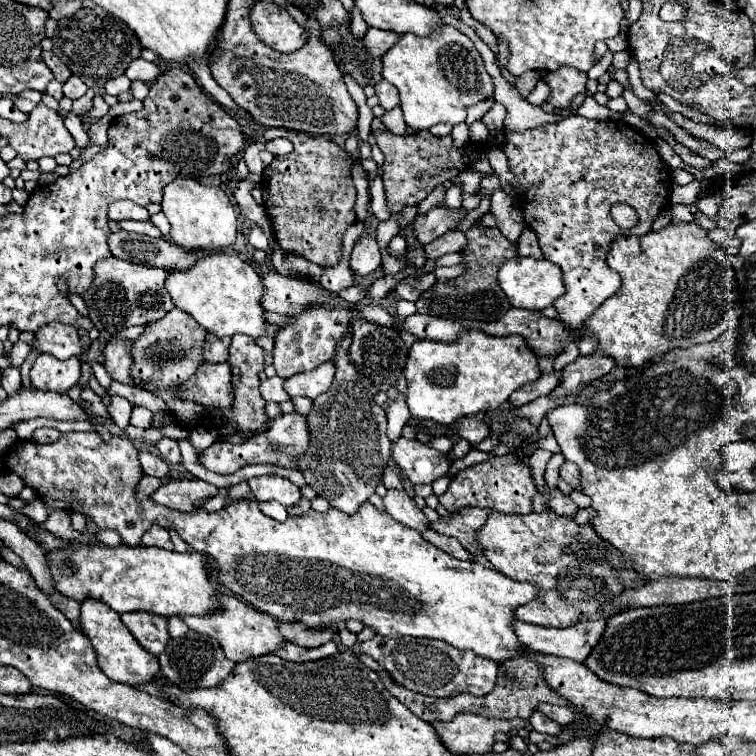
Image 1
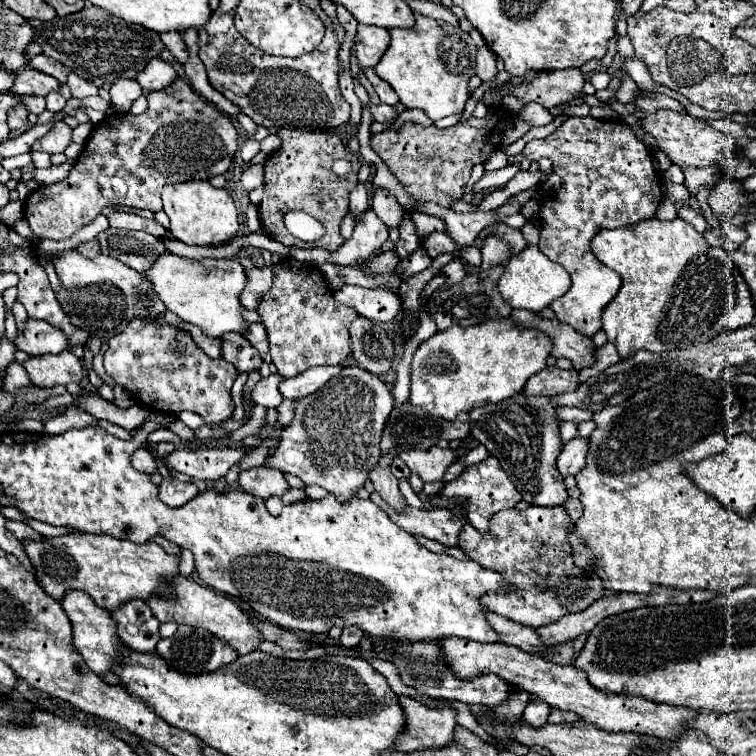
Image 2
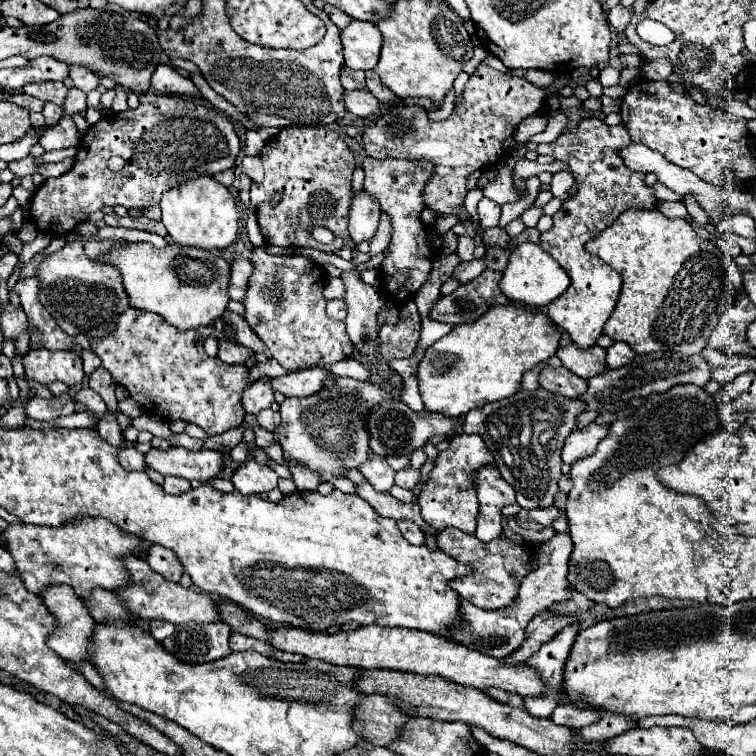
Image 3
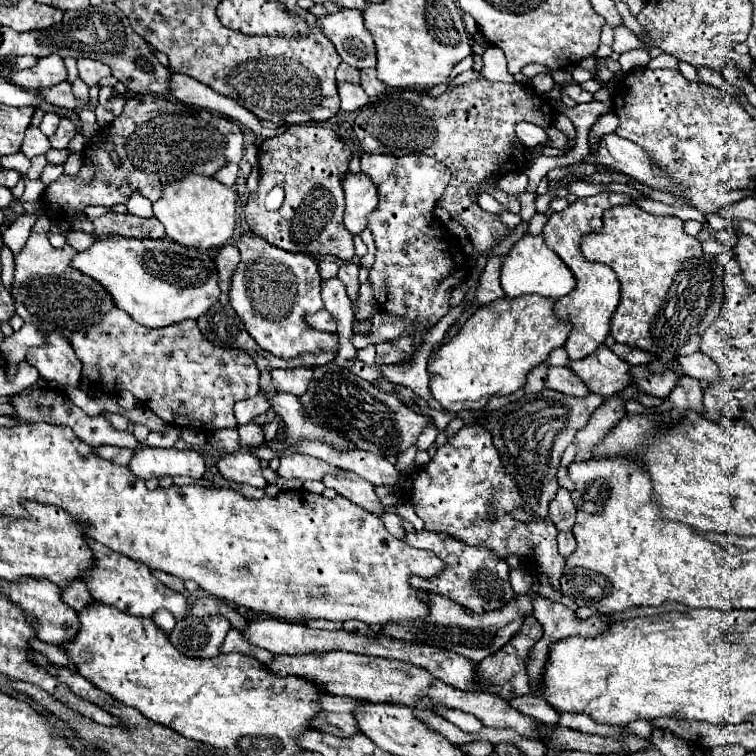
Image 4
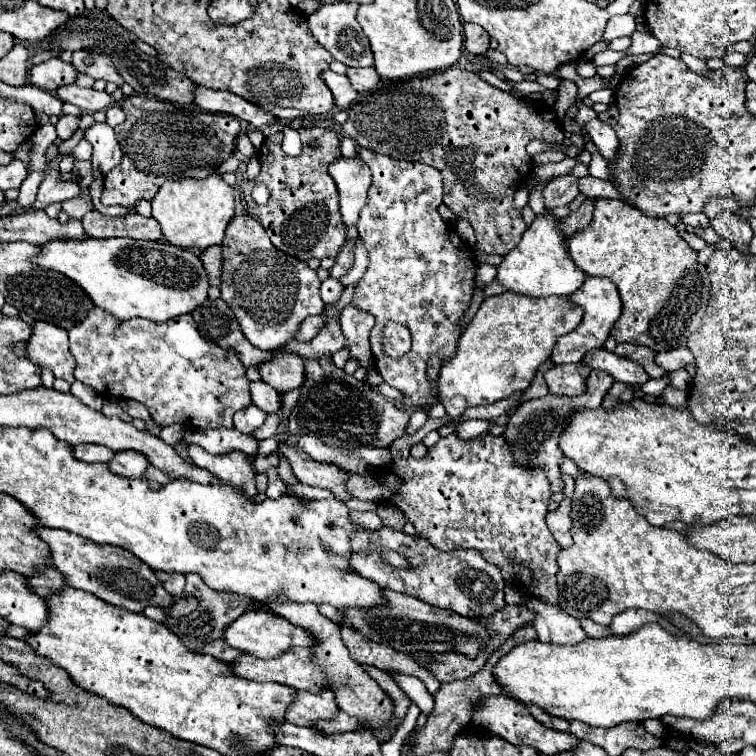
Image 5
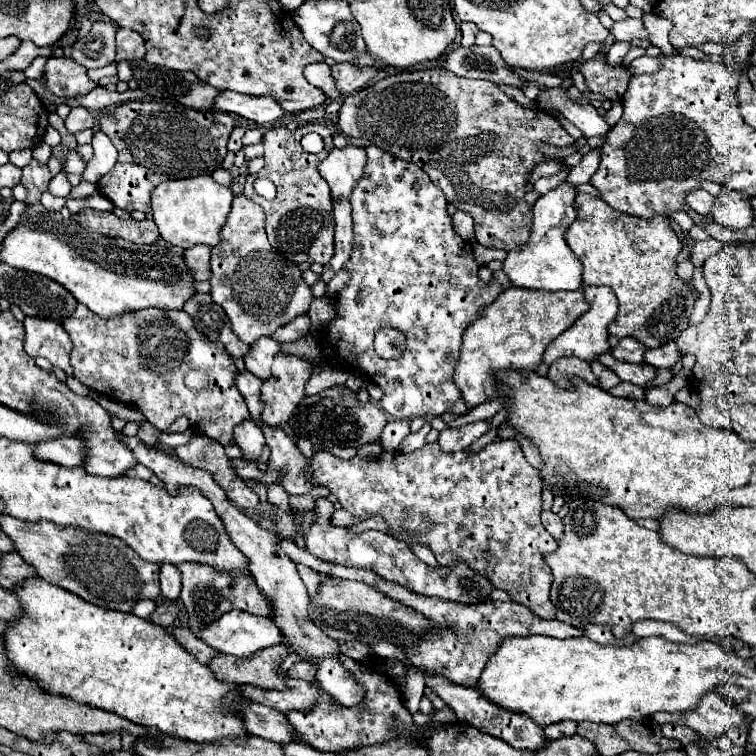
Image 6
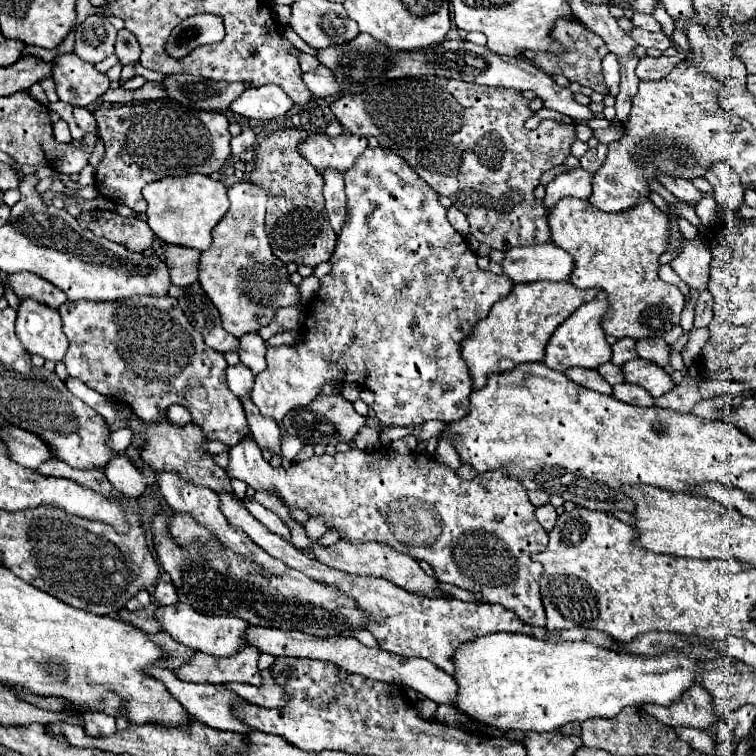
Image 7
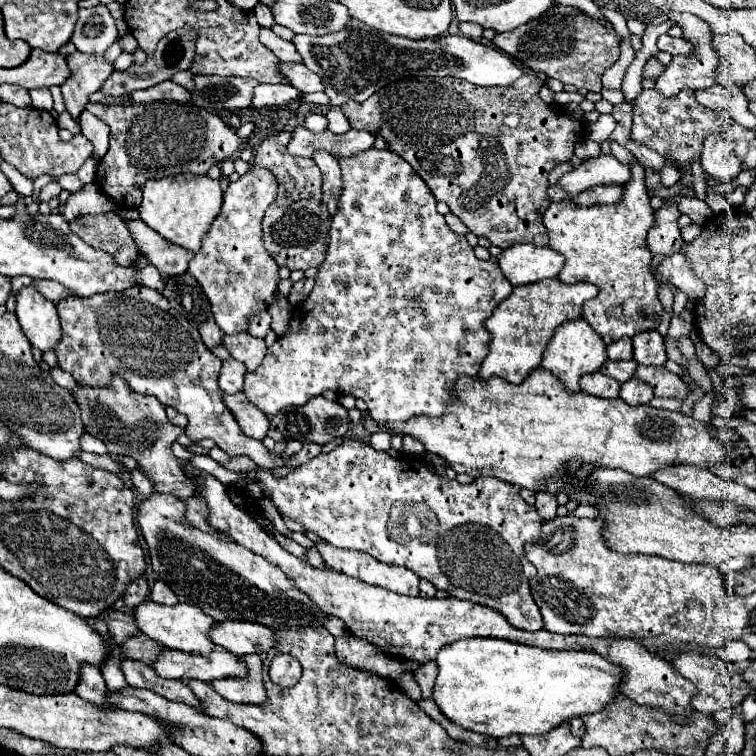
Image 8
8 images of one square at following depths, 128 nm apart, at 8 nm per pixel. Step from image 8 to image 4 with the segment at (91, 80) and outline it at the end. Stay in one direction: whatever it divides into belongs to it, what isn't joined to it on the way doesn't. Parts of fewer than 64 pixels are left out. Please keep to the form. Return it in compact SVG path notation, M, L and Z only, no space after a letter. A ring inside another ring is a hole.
M60 56L40 58L36 66L28 70L10 70L10 82L22 86L26 90L40 90L66 80L66 66Z

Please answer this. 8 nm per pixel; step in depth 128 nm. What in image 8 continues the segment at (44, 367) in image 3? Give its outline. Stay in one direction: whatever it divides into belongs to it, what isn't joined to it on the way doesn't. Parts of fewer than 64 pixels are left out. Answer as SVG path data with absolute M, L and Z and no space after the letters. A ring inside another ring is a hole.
M34 286L22 288L16 296L16 316L28 342L40 352L54 350L62 338L56 304L46 300Z

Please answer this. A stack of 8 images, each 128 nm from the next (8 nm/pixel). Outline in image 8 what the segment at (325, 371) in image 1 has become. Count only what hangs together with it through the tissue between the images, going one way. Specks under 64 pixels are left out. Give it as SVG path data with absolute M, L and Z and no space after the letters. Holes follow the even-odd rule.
M232 334L232 336L224 336L224 346L228 348L228 352L232 354L232 358L240 360L246 364L248 372L254 372L264 354L266 354L266 344L262 338L254 338L250 334Z

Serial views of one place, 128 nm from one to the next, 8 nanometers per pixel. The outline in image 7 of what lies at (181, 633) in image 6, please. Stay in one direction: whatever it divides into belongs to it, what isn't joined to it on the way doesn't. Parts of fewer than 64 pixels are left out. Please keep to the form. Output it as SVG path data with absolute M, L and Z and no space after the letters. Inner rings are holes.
M158 632L158 634L150 636L150 638L152 638L158 646L164 648L164 658L158 662L158 666L176 670L176 668L180 668L182 664L188 664L188 662L194 658L194 654L196 654L196 650L180 644L180 642L174 640L168 632L166 632L166 634L164 634L164 632Z

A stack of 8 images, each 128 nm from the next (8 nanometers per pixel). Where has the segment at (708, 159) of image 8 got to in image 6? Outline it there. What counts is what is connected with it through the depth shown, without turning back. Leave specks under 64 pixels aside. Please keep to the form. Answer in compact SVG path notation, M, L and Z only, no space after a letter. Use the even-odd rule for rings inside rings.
M724 186L724 192L716 198L716 206L712 208L714 220L728 230L748 230L754 222L754 212L748 204L742 202L740 192Z

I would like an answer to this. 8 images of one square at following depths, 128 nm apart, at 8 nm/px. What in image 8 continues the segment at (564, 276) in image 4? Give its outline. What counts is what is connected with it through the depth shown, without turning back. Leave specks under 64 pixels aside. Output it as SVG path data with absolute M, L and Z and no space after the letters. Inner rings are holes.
M598 156L586 164L580 164L572 172L566 172L558 186L566 192L568 198L576 198L580 192L592 186L624 186L630 180L630 168L618 162L614 156ZM516 244L498 256L498 266L512 286L556 278L564 268L564 256L552 248Z

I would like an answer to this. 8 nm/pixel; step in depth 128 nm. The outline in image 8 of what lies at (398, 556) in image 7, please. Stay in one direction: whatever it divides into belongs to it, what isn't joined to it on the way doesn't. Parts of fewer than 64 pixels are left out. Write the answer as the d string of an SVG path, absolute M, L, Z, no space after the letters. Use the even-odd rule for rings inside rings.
M316 544L322 560L326 562L328 568L354 576L362 582L374 584L388 588L396 594L406 594L406 596L418 596L418 576L404 568L404 566L388 566L374 556L358 550L342 550L332 544Z

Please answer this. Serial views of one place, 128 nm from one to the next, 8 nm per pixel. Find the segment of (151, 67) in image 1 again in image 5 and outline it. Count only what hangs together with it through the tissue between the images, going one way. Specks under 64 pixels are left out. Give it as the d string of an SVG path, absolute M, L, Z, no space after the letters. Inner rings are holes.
M204 86L194 88L194 104L202 110L208 110L208 112L216 112L216 114L224 112L224 114L236 116L256 128L262 128L264 124L270 124L274 120L272 114L260 110L258 106L252 106L252 102L248 102L244 98L238 98L228 92L210 90Z

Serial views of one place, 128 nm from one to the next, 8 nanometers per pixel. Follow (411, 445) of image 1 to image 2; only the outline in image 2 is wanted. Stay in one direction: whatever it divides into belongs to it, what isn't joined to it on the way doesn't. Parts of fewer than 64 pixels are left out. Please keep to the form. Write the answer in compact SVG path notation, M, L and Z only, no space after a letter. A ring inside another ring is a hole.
M470 436L458 450L442 450L440 446L432 446L428 450L406 450L400 454L400 458L410 468L410 472L416 472L422 478L422 482L436 482L442 480L450 464L454 464L460 456L468 454L478 444L480 442Z

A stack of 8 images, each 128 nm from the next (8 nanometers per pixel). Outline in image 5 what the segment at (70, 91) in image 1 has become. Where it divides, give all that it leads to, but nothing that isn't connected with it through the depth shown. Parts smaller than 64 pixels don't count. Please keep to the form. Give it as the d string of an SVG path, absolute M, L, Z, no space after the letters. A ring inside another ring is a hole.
M80 50L80 52L74 52L72 56L72 64L76 66L76 70L80 74L88 74L92 78L102 78L106 82L116 82L118 86L122 86L122 78L120 74L116 72L116 68L112 66L112 60L108 56L102 56L102 54L96 54L96 52L86 52L86 50Z

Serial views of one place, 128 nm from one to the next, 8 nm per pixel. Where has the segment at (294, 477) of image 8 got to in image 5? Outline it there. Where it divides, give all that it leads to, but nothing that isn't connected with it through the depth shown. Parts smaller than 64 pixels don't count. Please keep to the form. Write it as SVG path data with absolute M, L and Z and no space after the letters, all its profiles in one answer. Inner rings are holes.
M250 404L250 406L246 406L246 408L242 408L242 410L238 410L234 414L234 428L244 432L244 434L252 434L252 430L256 430L256 428L260 428L264 424L266 416L268 414L264 410ZM486 432L478 438L462 440L458 438L458 434L450 434L446 438L440 438L438 444L428 450L428 456L424 460L410 458L410 460L392 462L388 468L378 472L376 478L350 474L348 490L354 498L360 500L392 502L396 508L400 508L406 514L406 520L410 520L416 526L416 532L428 538L432 544L436 544L436 548L444 552L474 548L482 552L490 564L496 564L502 570L504 580L516 578L516 582L524 584L526 590L532 588L532 594L538 596L540 600L548 604L558 602L556 558L562 548L552 538L546 526L548 500L550 500L548 480L538 470L526 472L524 468L520 468L514 462L512 452L502 436Z

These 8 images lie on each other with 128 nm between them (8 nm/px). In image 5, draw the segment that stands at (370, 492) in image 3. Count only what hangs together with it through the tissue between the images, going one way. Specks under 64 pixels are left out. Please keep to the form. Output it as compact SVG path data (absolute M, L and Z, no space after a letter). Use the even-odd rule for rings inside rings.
M280 444L282 454L290 460L294 474L302 484L310 484L316 488L328 488L338 500L350 500L350 492L346 488L348 474L332 464L320 464L314 462L308 454L304 454L298 446Z

